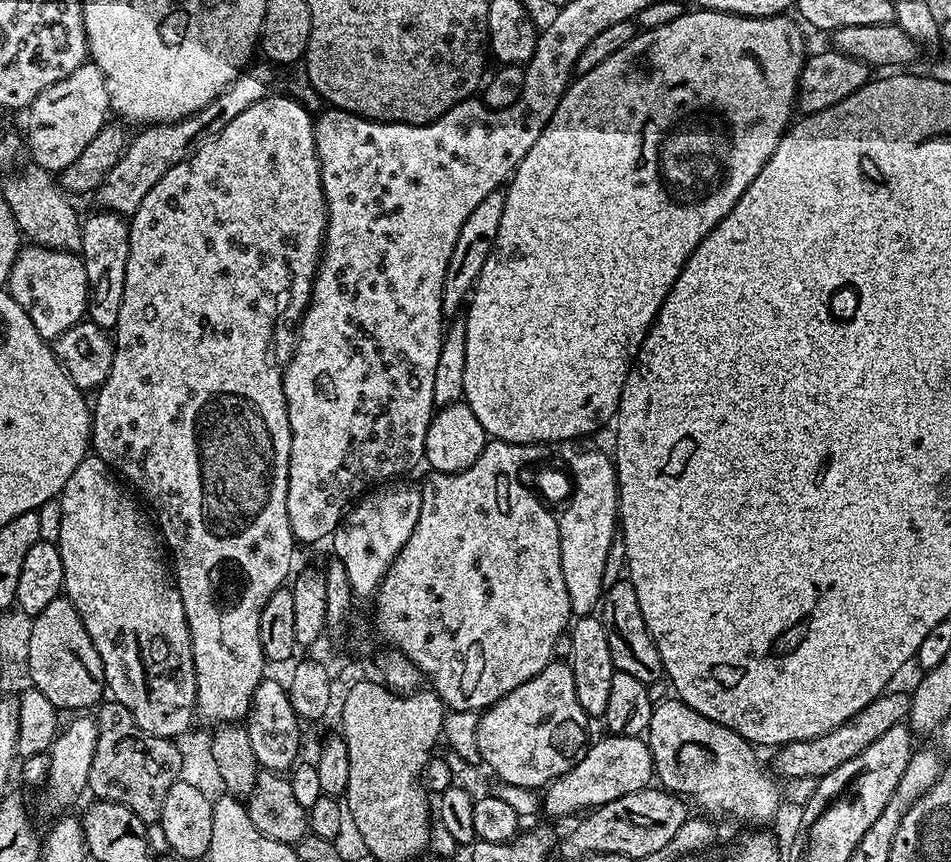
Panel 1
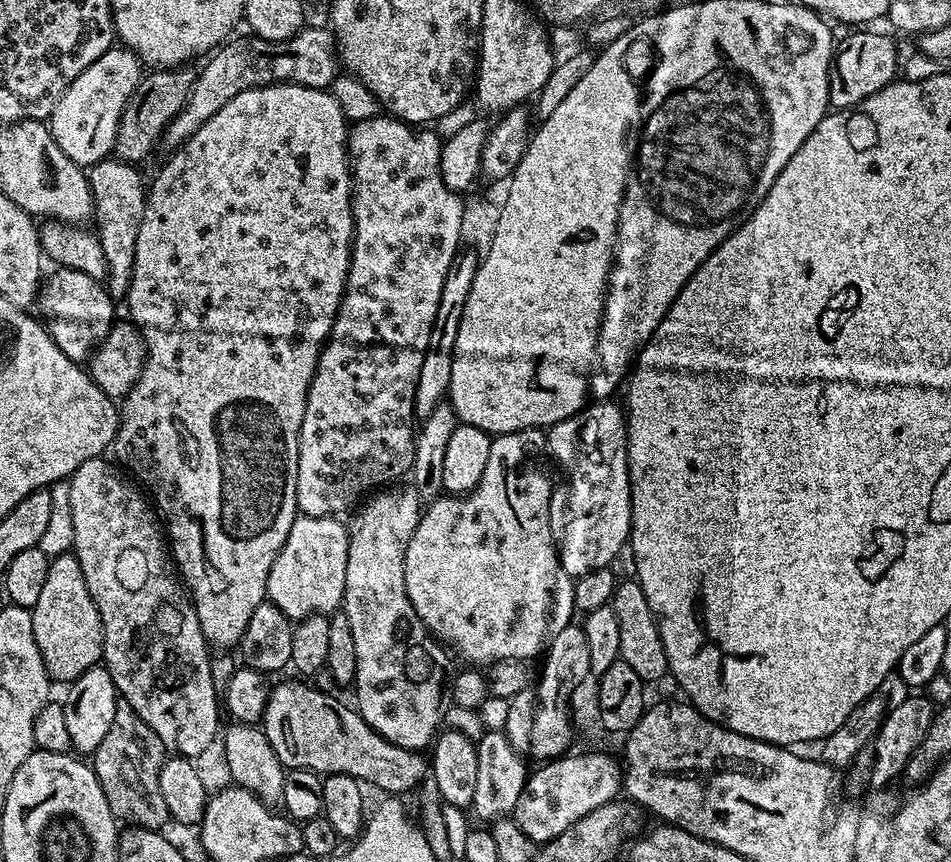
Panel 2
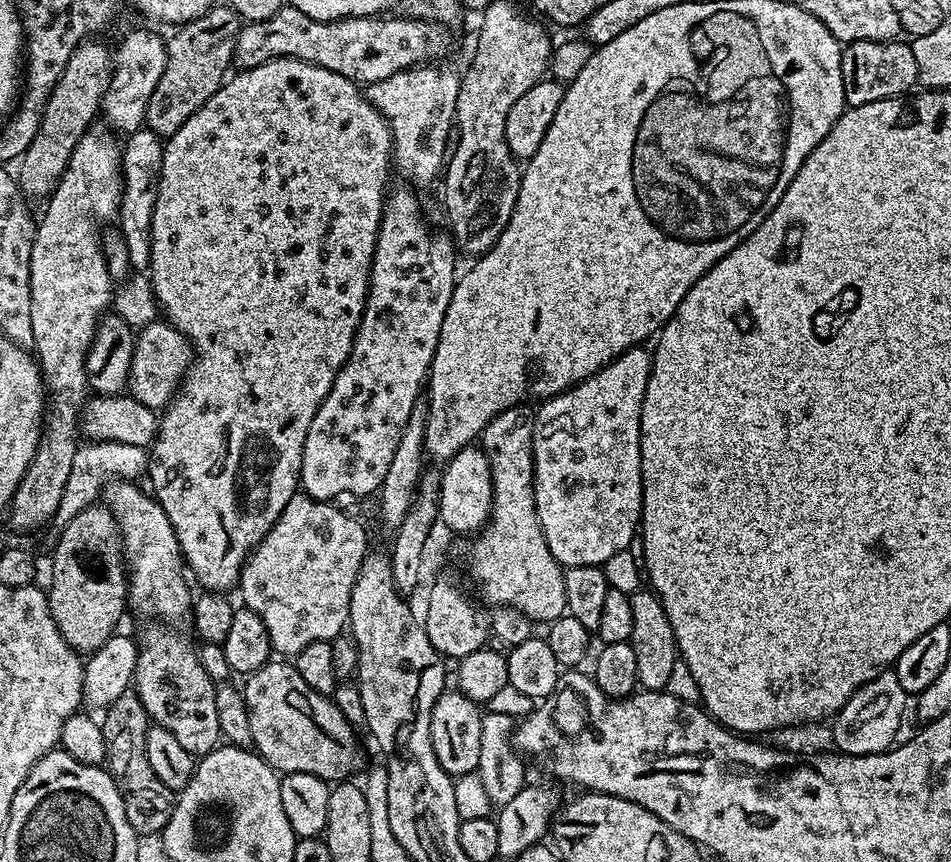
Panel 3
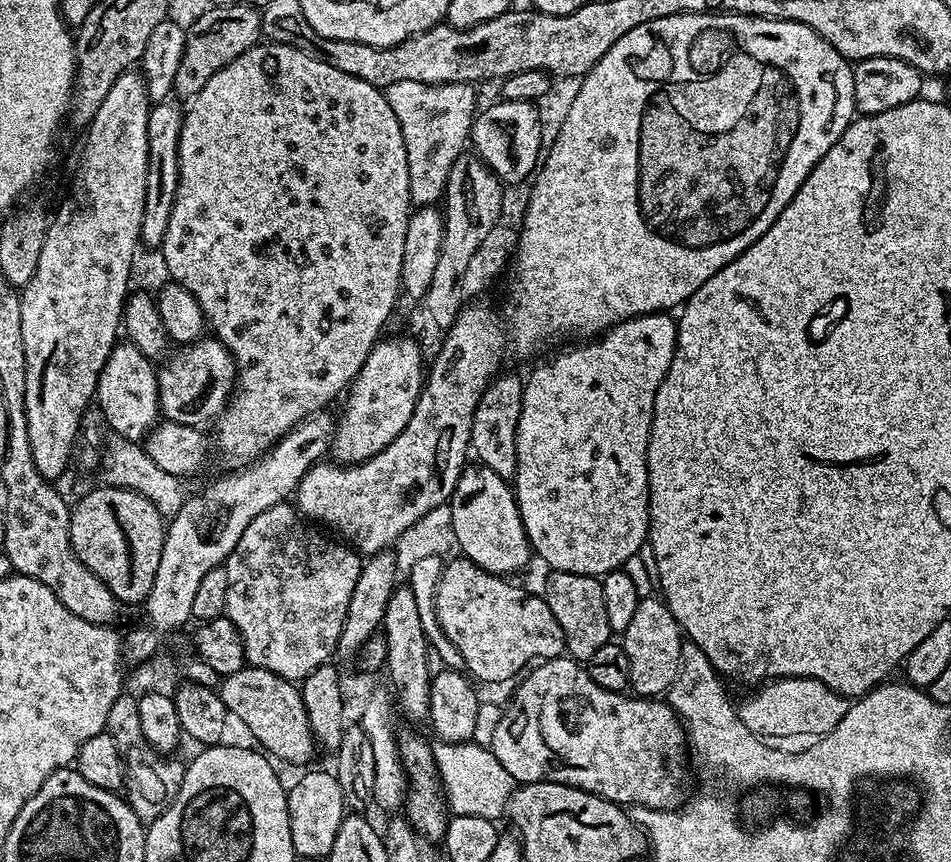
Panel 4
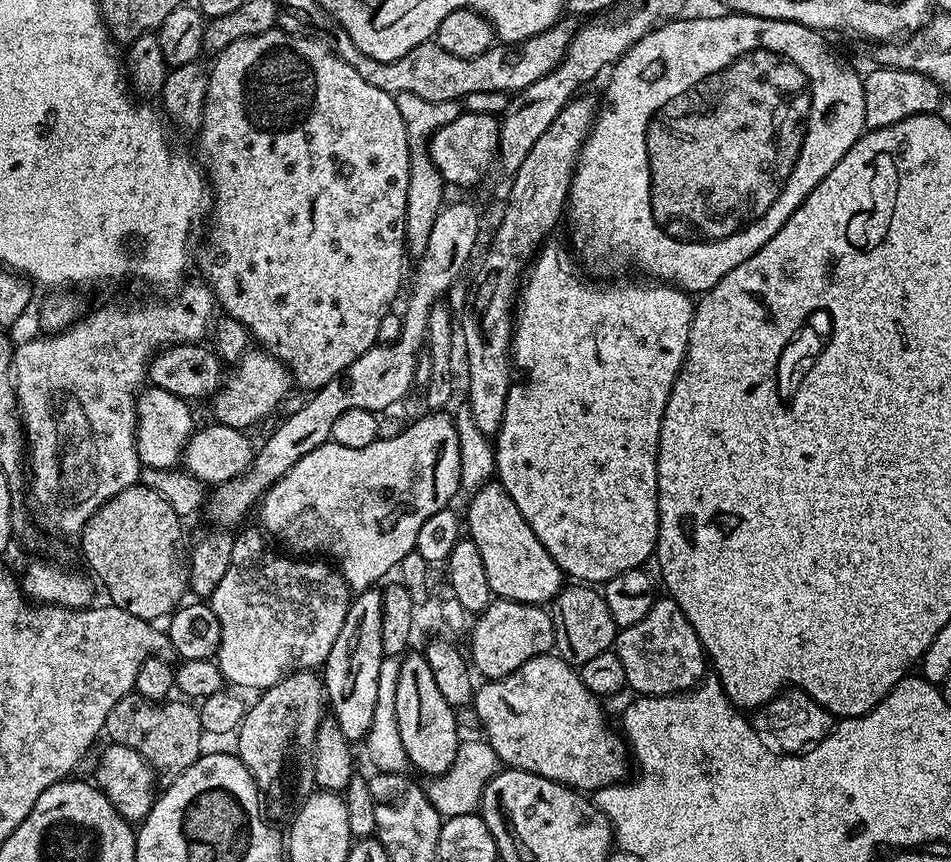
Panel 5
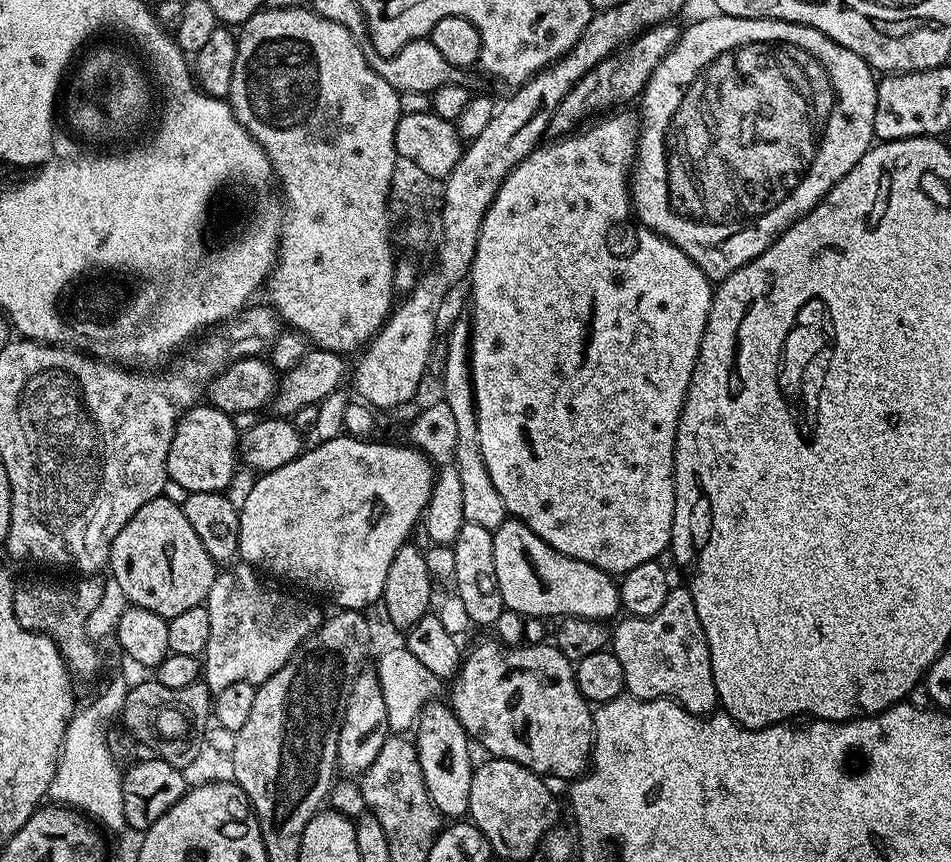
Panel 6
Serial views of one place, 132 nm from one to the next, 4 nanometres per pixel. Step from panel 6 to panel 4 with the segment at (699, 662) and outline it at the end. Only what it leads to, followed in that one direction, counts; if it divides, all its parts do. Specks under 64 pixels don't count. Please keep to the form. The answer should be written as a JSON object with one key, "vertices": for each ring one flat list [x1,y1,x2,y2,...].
{"vertices":[[645,595,641,598,638,610,634,610,634,619,622,634,626,658,630,658,628,682,631,691,640,698,660,698,667,693,680,669,682,642,685,639,680,631,680,624,674,614,670,614,668,605,663,599,653,596]]}

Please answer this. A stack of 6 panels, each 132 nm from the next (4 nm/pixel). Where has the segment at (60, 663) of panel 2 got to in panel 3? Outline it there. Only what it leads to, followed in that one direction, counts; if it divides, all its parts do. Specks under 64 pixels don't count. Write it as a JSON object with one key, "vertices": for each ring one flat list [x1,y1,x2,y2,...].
{"vertices":[[91,506,82,510,68,525,61,527,58,534,60,534,60,541,52,552,52,581,46,584,50,614,62,638,75,652,91,654,114,635,120,615,126,612,128,585,126,568,122,563,118,525,111,512,100,506]]}

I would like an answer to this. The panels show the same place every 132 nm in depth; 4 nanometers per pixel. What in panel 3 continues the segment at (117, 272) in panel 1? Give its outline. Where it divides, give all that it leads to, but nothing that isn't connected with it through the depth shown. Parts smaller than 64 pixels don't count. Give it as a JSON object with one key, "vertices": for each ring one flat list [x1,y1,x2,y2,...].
{"vertices":[[147,126,131,133,125,140,128,141,123,141,120,153,120,174,124,182,124,193,120,196,118,235,125,242,131,267,144,270,152,262,152,219,154,218,154,202,158,198,164,144,161,137]]}

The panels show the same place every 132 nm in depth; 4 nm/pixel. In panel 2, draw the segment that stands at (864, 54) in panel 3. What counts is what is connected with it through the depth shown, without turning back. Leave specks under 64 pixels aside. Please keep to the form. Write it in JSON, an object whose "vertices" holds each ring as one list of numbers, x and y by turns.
{"vertices":[[856,30,853,36,839,41,832,57,832,73,830,78,830,94,828,103,833,109,855,108,870,94,878,94,887,84,898,76,898,60,896,64,896,44,888,36,872,30]]}

